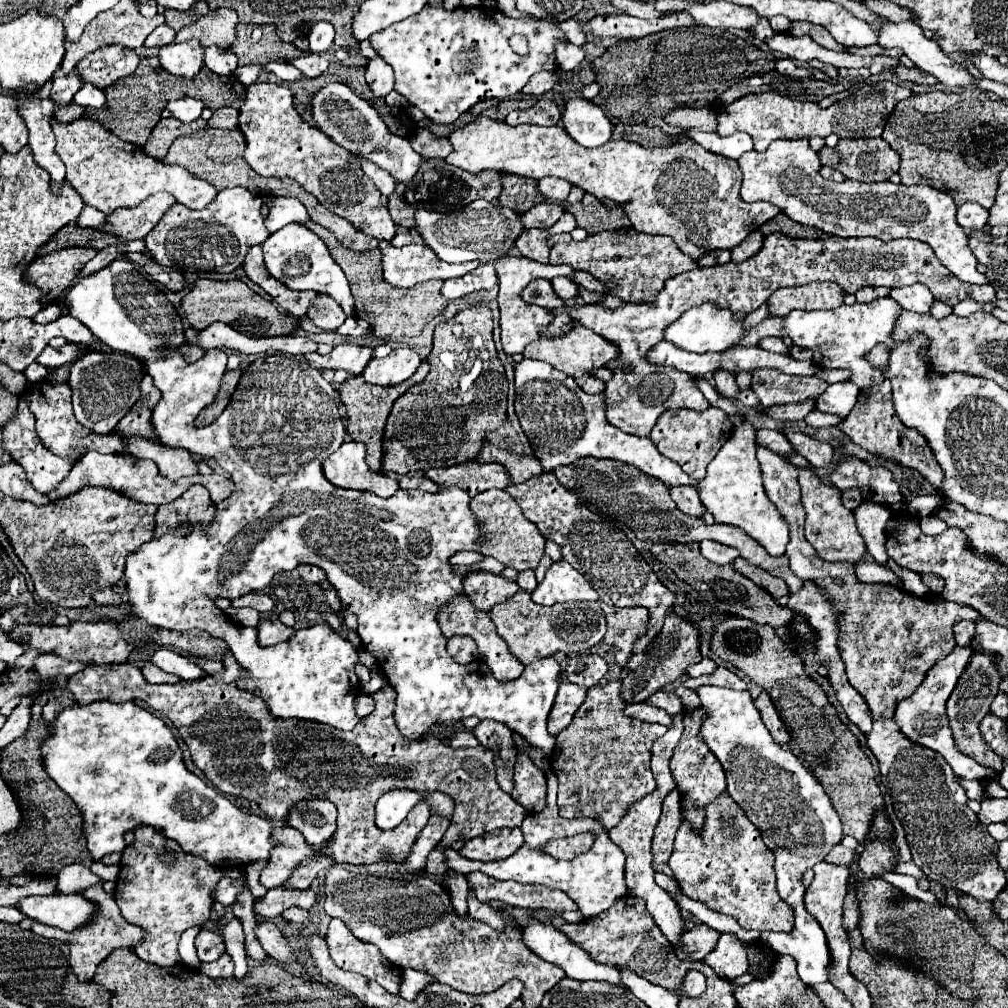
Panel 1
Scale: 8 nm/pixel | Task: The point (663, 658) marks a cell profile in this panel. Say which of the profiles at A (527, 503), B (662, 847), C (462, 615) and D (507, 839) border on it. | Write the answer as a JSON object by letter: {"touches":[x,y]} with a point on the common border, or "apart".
{"A":{"touches":[656,635]},"B":"apart","C":"apart","D":"apart"}

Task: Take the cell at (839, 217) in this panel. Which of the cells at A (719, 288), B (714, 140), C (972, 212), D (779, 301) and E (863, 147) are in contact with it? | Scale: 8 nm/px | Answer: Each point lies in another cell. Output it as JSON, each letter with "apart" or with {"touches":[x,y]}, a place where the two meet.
{"A":{"touches":[918,240]},"B":{"touches":[744,153]},"C":{"touches":[959,224]},"D":"apart","E":{"touches":[866,182]}}

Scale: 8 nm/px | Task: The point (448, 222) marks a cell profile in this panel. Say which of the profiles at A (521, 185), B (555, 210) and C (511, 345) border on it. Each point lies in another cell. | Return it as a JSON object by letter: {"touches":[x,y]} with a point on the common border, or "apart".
{"A":{"touches":[506,207]},"B":{"touches":[520,221]},"C":{"touches":[499,256]}}

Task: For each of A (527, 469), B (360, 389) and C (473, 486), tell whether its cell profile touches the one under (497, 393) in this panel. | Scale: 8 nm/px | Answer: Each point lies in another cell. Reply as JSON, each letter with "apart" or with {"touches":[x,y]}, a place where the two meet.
{"A":{"touches":[481,450]},"B":{"touches":[390,413]},"C":{"touches":[450,466]}}

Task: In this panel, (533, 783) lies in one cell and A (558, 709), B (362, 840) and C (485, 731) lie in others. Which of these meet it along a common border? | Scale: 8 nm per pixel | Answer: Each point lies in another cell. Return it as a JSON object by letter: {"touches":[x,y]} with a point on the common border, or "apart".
{"A":"apart","B":{"touches":[519,803]},"C":{"touches":[513,774]}}

